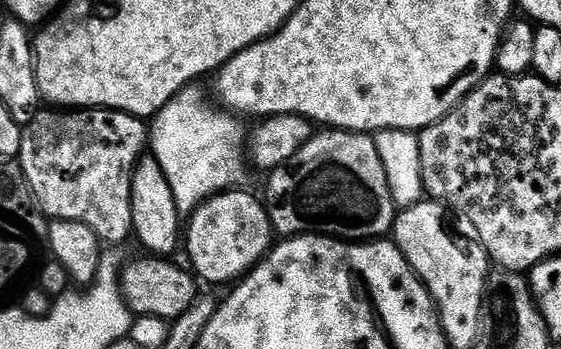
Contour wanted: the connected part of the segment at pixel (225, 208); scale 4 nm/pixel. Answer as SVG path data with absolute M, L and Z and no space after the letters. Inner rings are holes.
M226 190L205 200L184 225L183 248L189 251L188 267L198 281L232 285L252 272L274 247L275 233L269 221L269 209L251 193L237 191L241 190Z

